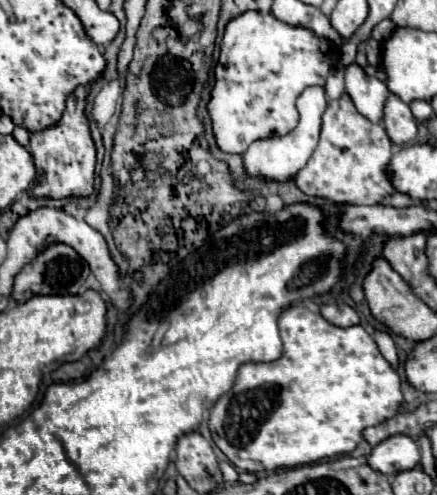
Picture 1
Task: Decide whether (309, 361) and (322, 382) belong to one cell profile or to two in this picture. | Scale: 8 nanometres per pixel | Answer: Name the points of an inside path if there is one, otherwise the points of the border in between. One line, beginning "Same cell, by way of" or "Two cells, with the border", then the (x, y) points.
Same cell, by way of (317, 377)

